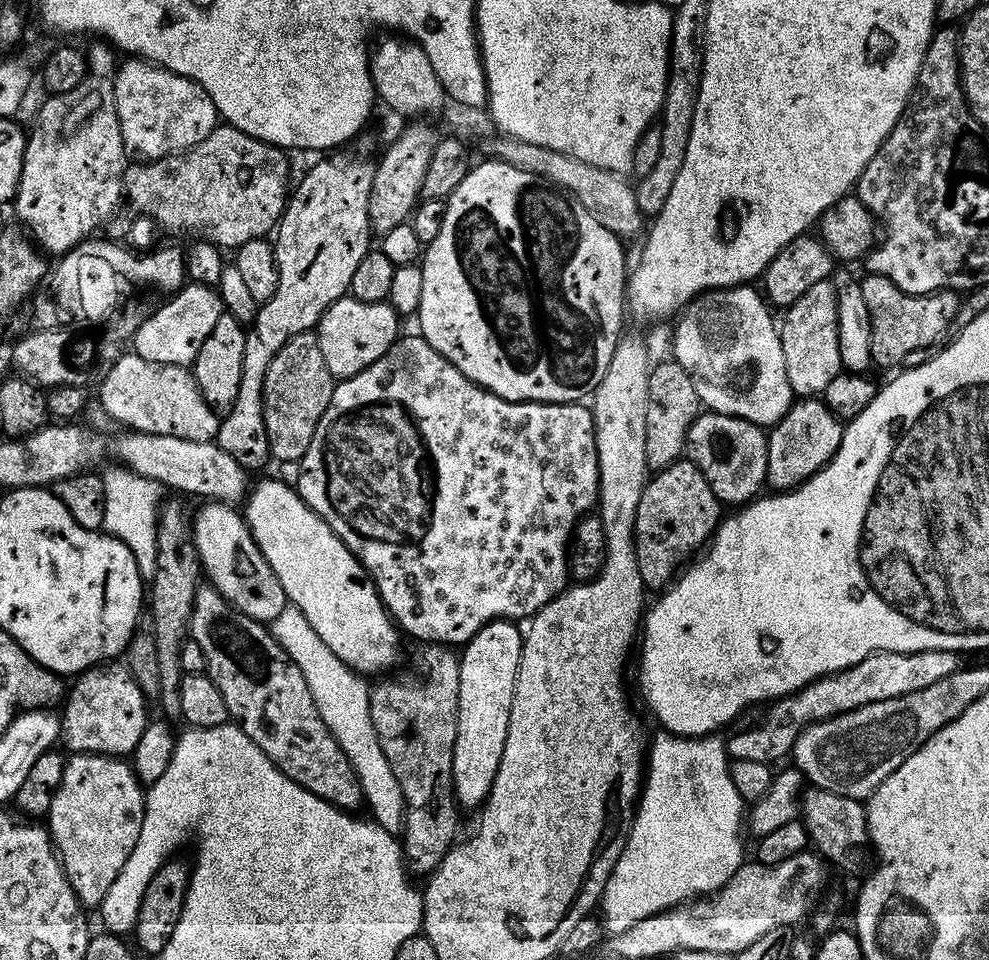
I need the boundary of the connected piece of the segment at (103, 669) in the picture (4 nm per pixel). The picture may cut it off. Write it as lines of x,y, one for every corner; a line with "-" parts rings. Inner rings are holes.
101,662
73,680
76,681
67,689
62,704
64,712
60,716
63,747
72,754
89,752
95,756
131,757
149,724
150,715
149,705
127,666
123,662

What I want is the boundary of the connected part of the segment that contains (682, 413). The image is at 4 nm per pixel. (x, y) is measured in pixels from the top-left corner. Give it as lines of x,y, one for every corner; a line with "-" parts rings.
673,358
660,360
648,369
646,386
646,462
649,469
670,466
684,456
684,443
690,426
701,414
702,405
693,379

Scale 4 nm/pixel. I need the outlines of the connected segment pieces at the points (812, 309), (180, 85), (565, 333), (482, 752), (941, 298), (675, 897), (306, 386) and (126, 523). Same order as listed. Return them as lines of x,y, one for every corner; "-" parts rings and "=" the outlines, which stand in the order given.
831,279
810,286
810,290
795,300
783,316
784,321
780,320
778,327
790,386
797,397
819,397
842,370
838,358
838,298
=
128,58
125,61
116,70
114,98
124,151
129,157
141,162
185,152
215,130
218,113
200,84
149,60
=
487,158
481,164
473,163
469,167
466,178
458,182
446,200
446,218
442,218
442,230
438,238
423,249
422,263
422,302
418,319
420,319
419,335
442,358
446,358
466,378
470,378
487,392
493,392
504,400
519,400
538,404
571,404
591,397
606,374
606,366
610,366
610,358
614,358
614,350
618,346
624,328
624,312
626,316
626,281
630,275
630,264
624,261
624,248
621,237
615,236
582,202
570,199
567,192
554,184
549,184
541,176
532,172
518,170
518,166
510,166
495,158
=
491,620
459,653
452,792
461,809
479,809
490,794
490,786
494,786
494,774
498,774
498,762
502,762
502,749
506,747
506,726
510,726
510,706
514,703
514,682
523,645
521,629
513,621
=
865,275
860,280
872,327
872,363
884,368
903,365
906,354
919,348
931,349
932,343
956,320
961,297
955,292
931,292
929,296
906,294
885,276
=
657,731
656,737
651,737
646,748
646,775
642,780
640,799
636,805
636,815
632,818
632,828
628,831
628,841
610,874
610,878
604,887
602,897
602,923
609,933
624,932
634,922
642,918
650,918
659,912
667,912
669,908
675,908
685,902
691,902
697,898
703,898
711,893
717,892
741,864
745,863
744,840
740,837
740,831
746,828
746,801
738,794
738,786
734,786
734,778
730,771
730,757
726,751
726,744
719,735
698,736
695,738
677,738
673,732
=
315,331
303,332
278,354
266,370
266,382
262,382
262,418
266,422
266,442
270,442
270,457
276,462
300,460
310,450
314,430
330,406
332,392
337,381
332,378
330,369
322,356
319,338
=
115,467
108,473
103,473
102,476
106,490
103,531
128,547
130,554
134,554
134,562
138,566
140,579
150,582
154,578
154,569
158,567
156,523
160,517
162,485
145,476
139,476
138,473
126,467

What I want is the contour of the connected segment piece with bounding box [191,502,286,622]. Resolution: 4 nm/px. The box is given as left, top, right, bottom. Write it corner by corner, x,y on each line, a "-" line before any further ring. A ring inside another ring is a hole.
204,502
199,505
201,508
195,509
191,517
192,522
192,544
196,548
196,554
200,559
200,566
203,575
208,576
207,583
220,591
220,596
226,598
232,607
237,608
242,614
261,622
270,622
282,614
286,606
286,597
282,590
282,582
270,570
270,562
262,554
262,550
254,542
252,531
248,528
248,521
233,505
219,502

